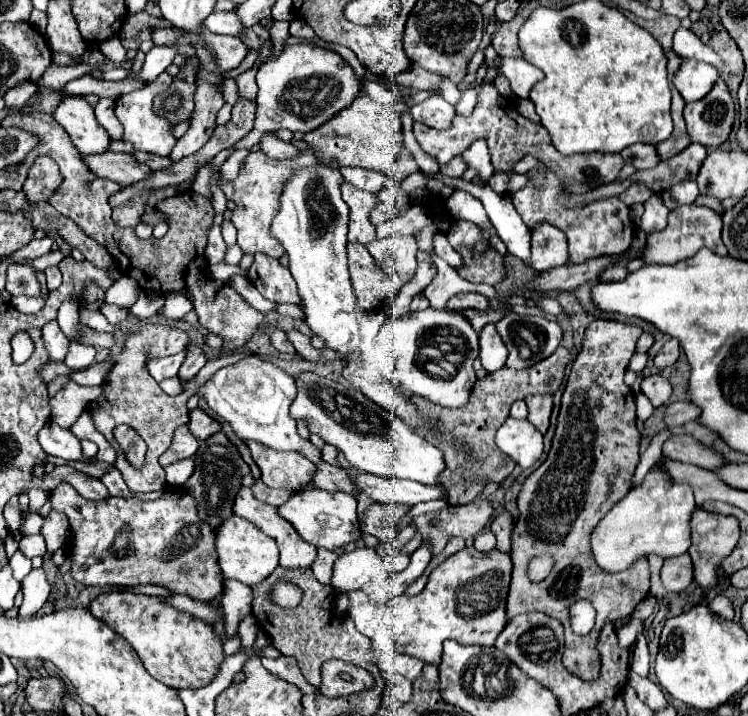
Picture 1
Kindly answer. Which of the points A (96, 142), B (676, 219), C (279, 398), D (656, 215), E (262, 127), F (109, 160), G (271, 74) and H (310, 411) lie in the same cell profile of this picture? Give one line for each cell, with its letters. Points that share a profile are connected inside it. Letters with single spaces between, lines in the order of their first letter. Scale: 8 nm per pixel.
A
B
C
D
E G
F
H

